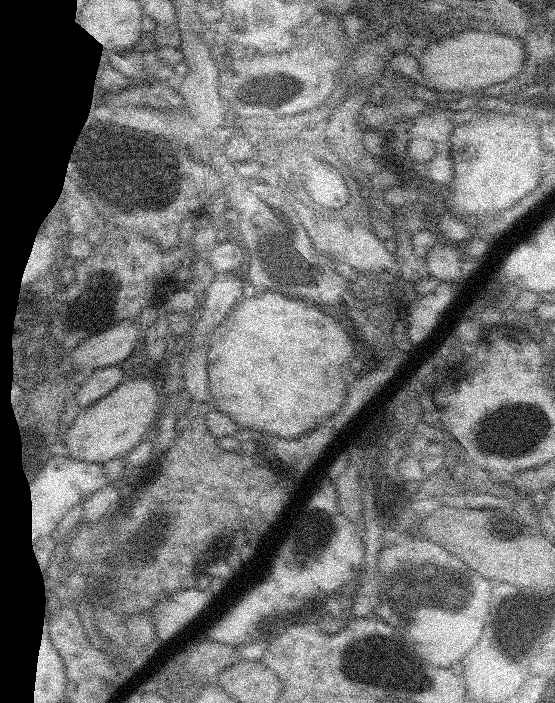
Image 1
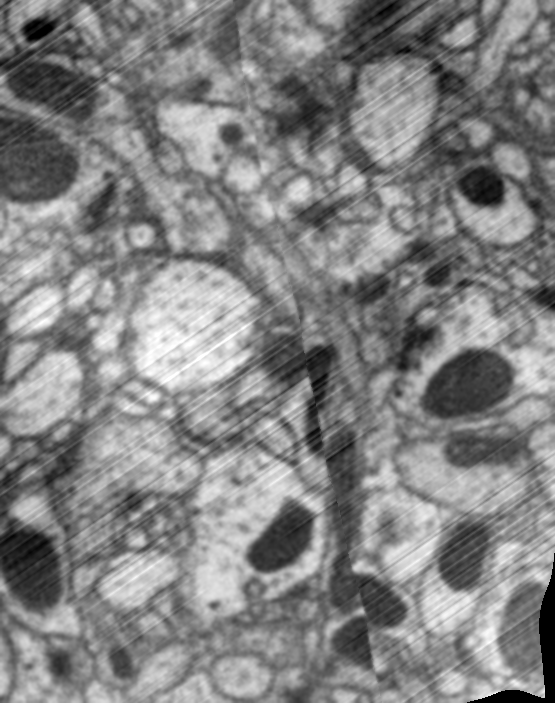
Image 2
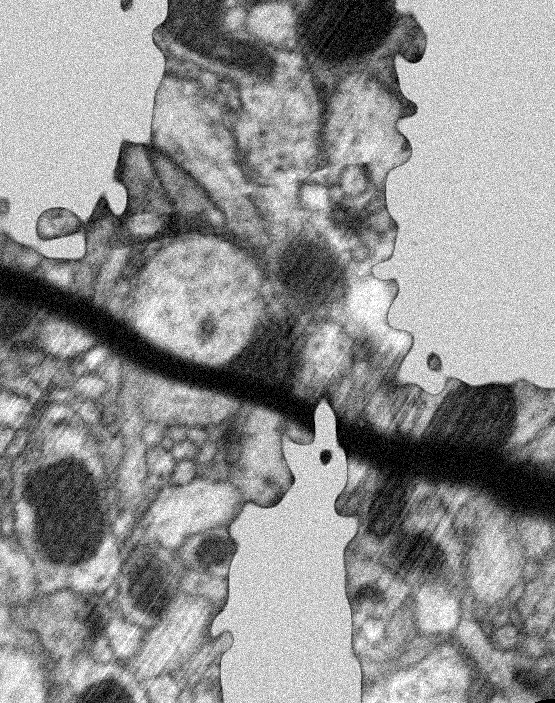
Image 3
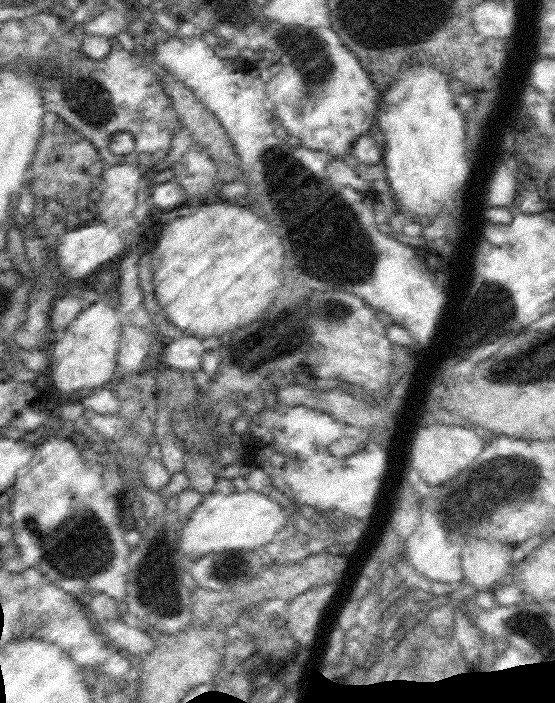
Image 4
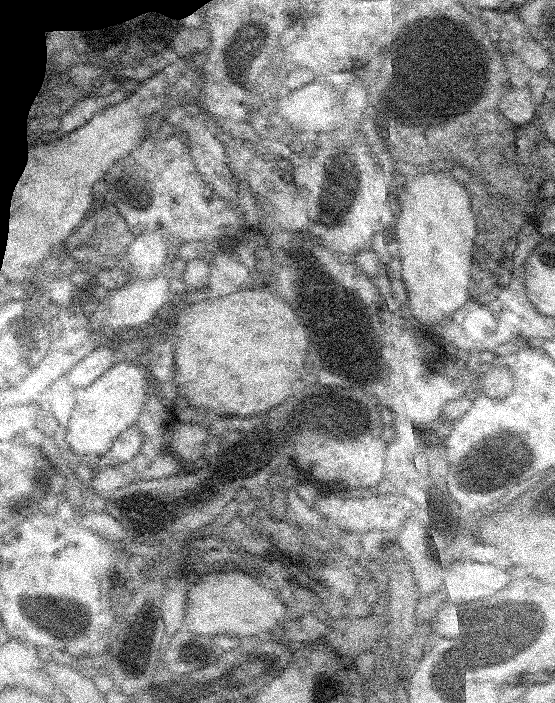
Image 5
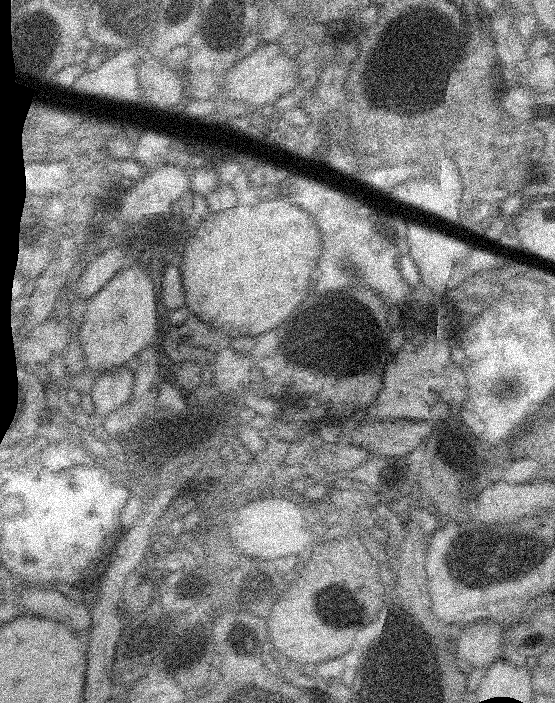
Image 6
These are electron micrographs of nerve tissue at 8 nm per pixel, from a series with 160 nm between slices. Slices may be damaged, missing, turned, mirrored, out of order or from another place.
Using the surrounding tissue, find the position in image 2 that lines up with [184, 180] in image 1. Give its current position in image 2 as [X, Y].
[86, 159]

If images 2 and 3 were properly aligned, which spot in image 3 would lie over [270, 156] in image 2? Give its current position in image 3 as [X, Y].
[244, 177]

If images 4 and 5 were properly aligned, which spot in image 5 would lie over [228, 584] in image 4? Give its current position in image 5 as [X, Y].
[202, 668]

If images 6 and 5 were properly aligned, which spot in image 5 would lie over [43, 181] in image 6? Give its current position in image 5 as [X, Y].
[39, 272]

